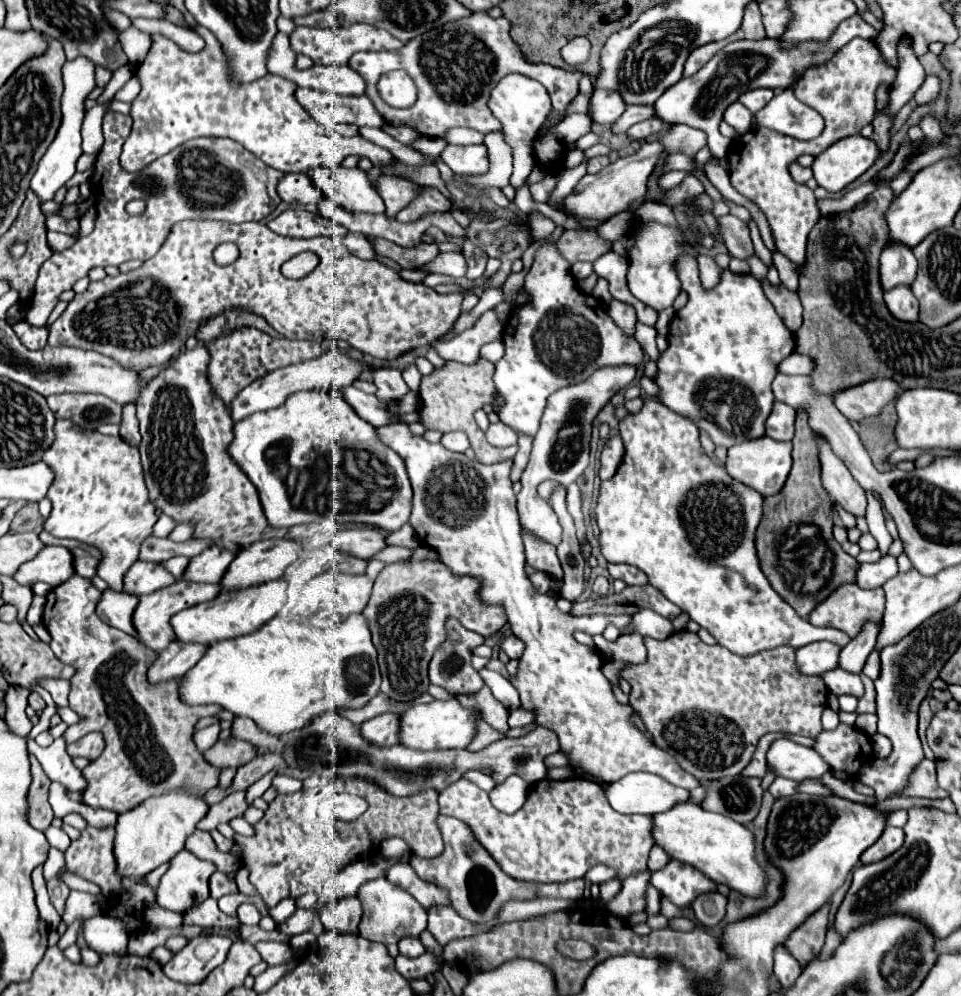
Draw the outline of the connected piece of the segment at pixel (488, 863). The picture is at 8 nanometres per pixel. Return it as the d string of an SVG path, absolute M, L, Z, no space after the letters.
M438 816L436 824L440 828L440 834L444 838L444 852L436 860L412 860L414 870L420 878L440 884L450 892L452 908L472 922L484 922L492 920L500 906L504 906L508 900L528 900L530 892L536 892L536 884L520 882L510 878L502 868L492 860L492 856L484 850L484 846L474 838L472 830L466 822L452 818L452 816Z

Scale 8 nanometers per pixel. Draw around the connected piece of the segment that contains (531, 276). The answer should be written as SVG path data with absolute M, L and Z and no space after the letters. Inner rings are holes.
M530 212L528 218L532 220L532 238L538 242L534 264L524 282L530 300L514 308L508 318L504 332L506 354L496 364L494 384L506 398L500 420L516 432L536 436L546 400L552 392L562 386L578 384L604 366L638 366L644 352L634 338L624 336L624 332L612 324L612 318L594 296L576 286L568 260L558 256L556 242L544 242L556 224L540 212Z

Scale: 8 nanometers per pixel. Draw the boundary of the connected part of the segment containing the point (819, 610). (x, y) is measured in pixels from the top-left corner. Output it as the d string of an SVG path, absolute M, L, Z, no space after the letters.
M844 584L818 604L808 616L814 626L830 626L846 632L850 638L860 632L864 620L882 620L884 590L862 590L856 584Z

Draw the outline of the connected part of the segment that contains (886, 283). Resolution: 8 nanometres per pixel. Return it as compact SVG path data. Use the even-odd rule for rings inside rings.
M888 244L880 256L880 286L892 290L896 286L912 286L916 278L916 258L910 248L902 244Z

